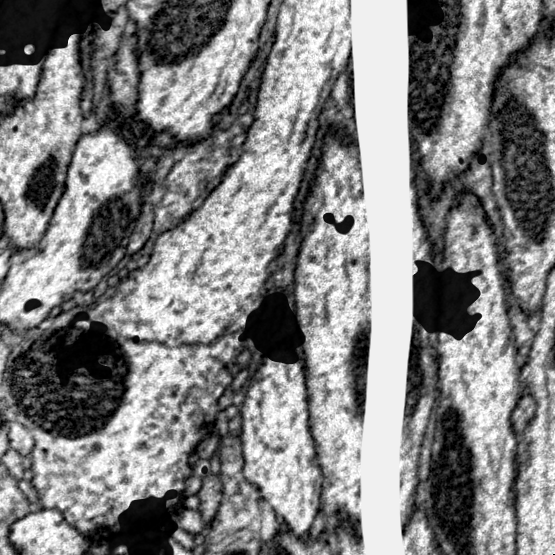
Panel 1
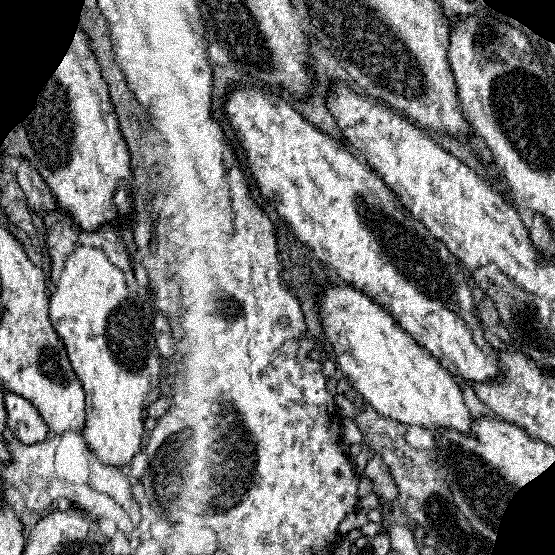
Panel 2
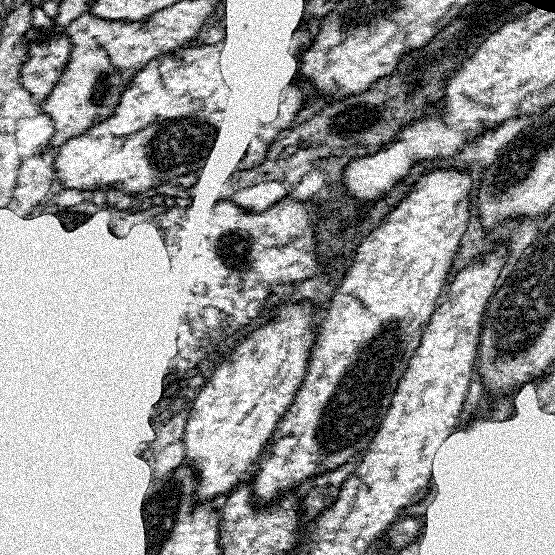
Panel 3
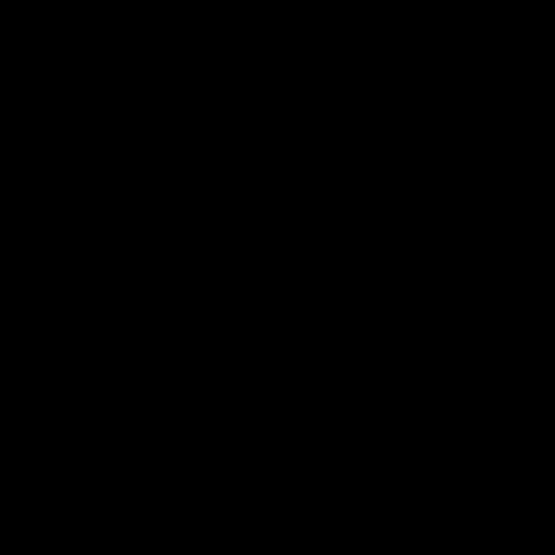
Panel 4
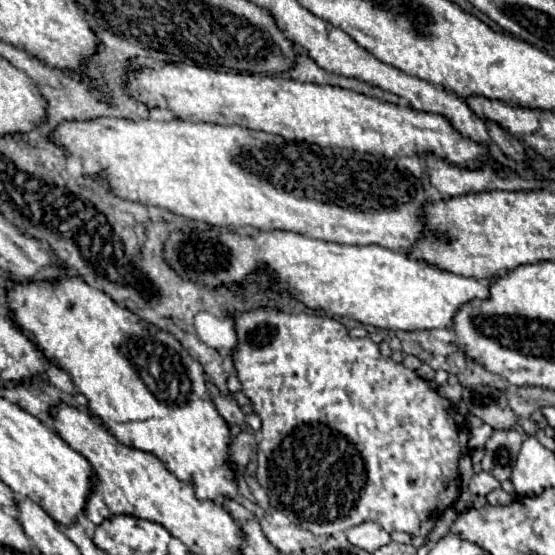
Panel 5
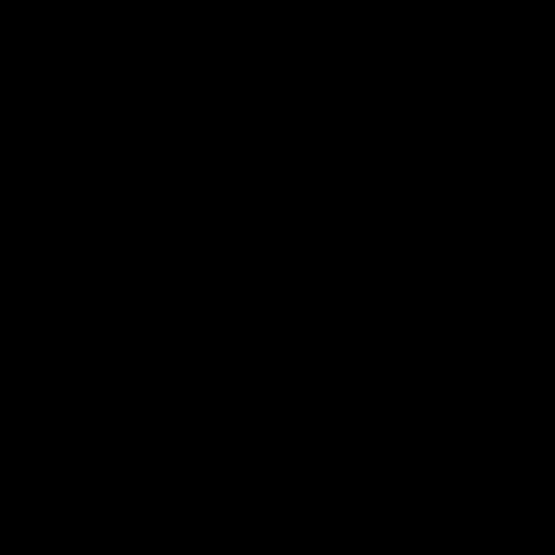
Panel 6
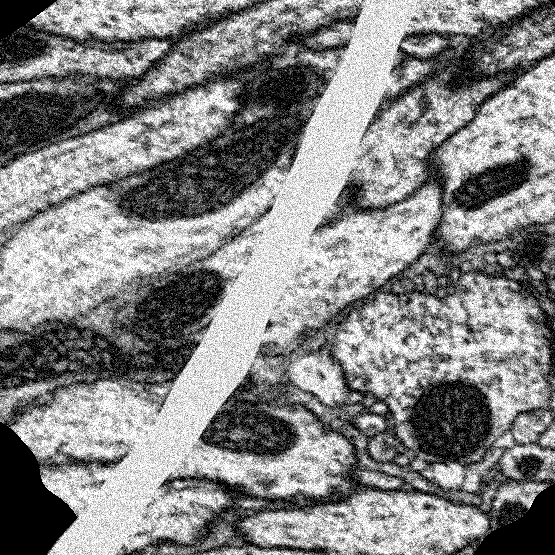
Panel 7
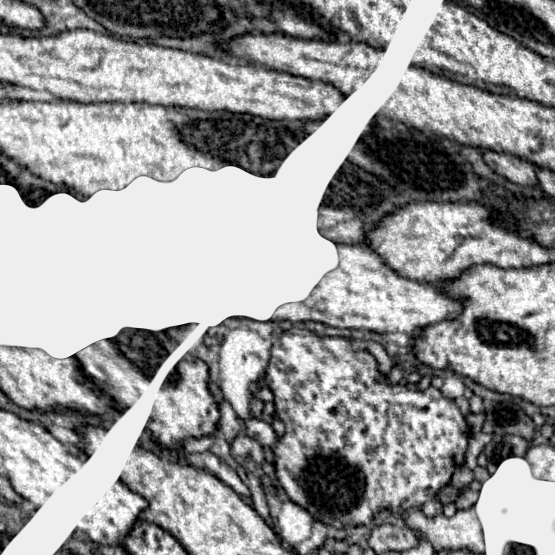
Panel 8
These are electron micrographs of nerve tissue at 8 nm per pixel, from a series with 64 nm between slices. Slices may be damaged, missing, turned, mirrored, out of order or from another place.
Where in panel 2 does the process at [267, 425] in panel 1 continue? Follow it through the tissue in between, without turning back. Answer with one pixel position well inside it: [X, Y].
[395, 375]

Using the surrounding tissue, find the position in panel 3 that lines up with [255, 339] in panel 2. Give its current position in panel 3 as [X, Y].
[211, 281]

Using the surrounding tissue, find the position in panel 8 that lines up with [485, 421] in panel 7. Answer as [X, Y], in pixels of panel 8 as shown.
[358, 508]

